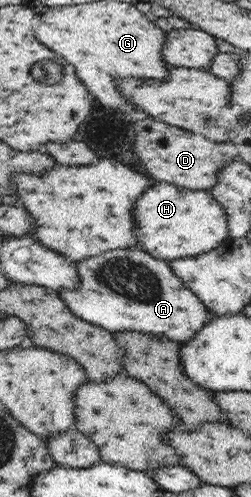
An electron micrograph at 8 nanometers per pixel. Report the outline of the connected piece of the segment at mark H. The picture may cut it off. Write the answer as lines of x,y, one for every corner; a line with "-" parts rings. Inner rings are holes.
154,182
154,187
138,198
135,219
139,244
136,249
144,250
156,259
171,261
178,258
194,257
212,251
229,238
229,216
225,207
218,203
207,190
196,190
178,187
168,182

